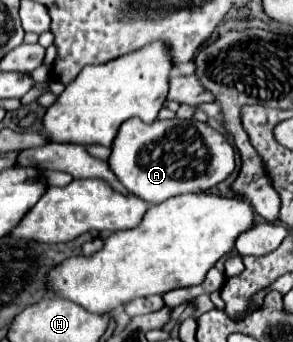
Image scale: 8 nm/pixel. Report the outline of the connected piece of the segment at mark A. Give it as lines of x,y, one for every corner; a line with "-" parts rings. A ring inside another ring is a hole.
136,118
126,120
120,126
116,140
112,142
112,154
108,158
108,164
118,180
132,194
140,196
150,204
158,204
186,192
210,190
212,186
224,182
236,166
234,148
226,140
226,136
210,128
206,122
198,122
194,118
154,120
152,124
144,124

